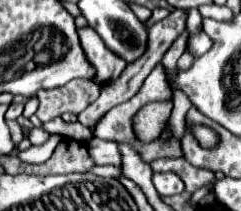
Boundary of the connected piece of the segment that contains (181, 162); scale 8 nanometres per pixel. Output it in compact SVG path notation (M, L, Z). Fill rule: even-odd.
M157 158L151 162L153 172L177 172L179 178L185 182L187 192L195 192L203 186L211 188L215 182L215 174L205 168L195 168L191 166L185 158Z

